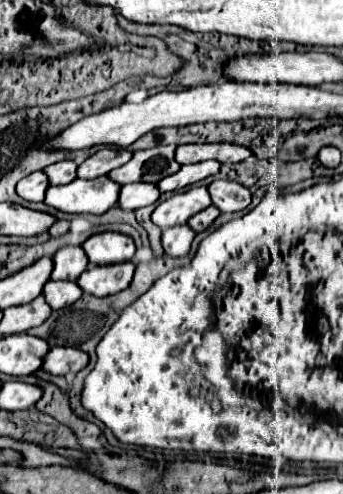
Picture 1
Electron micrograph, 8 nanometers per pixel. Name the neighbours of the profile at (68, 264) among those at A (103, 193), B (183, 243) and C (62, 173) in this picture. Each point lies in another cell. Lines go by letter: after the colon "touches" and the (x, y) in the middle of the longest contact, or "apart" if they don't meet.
A: apart
B: apart
C: apart

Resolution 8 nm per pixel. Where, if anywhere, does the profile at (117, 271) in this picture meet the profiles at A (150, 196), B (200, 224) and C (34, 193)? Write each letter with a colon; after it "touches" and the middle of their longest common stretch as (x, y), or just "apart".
A: apart
B: apart
C: apart

